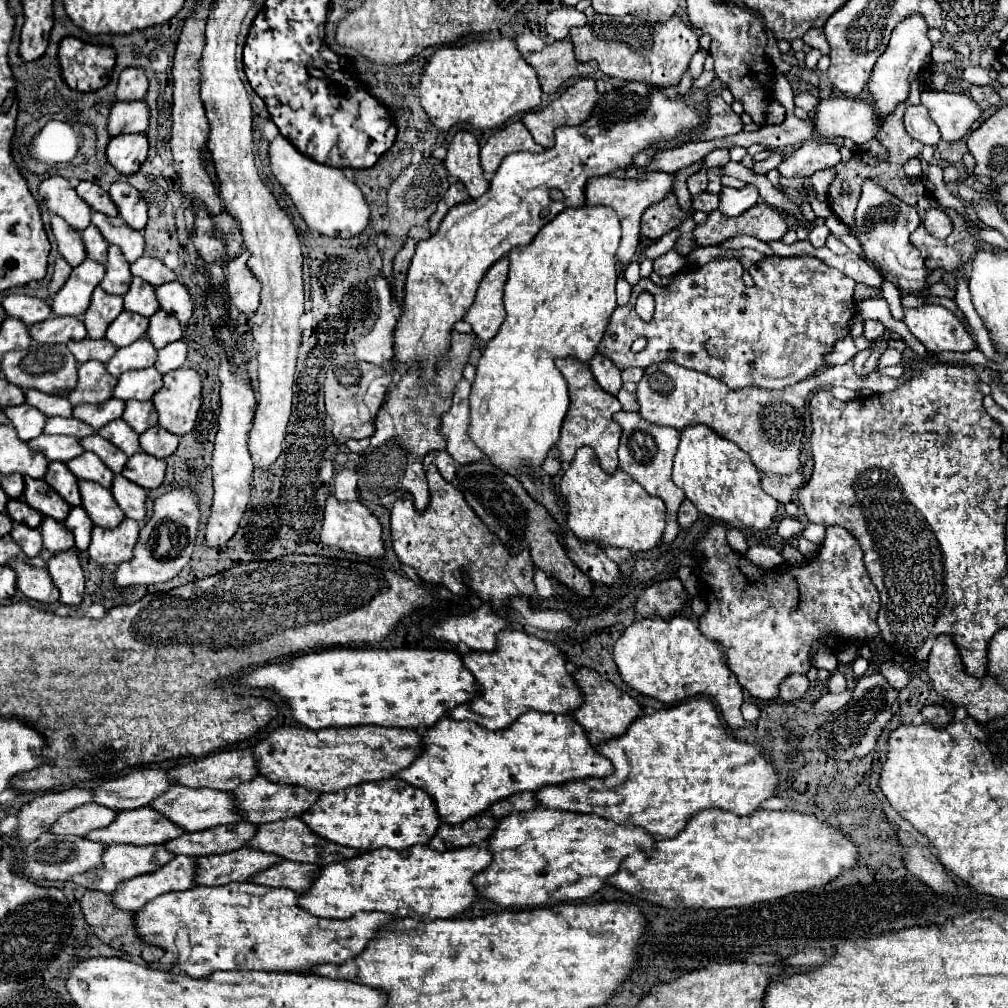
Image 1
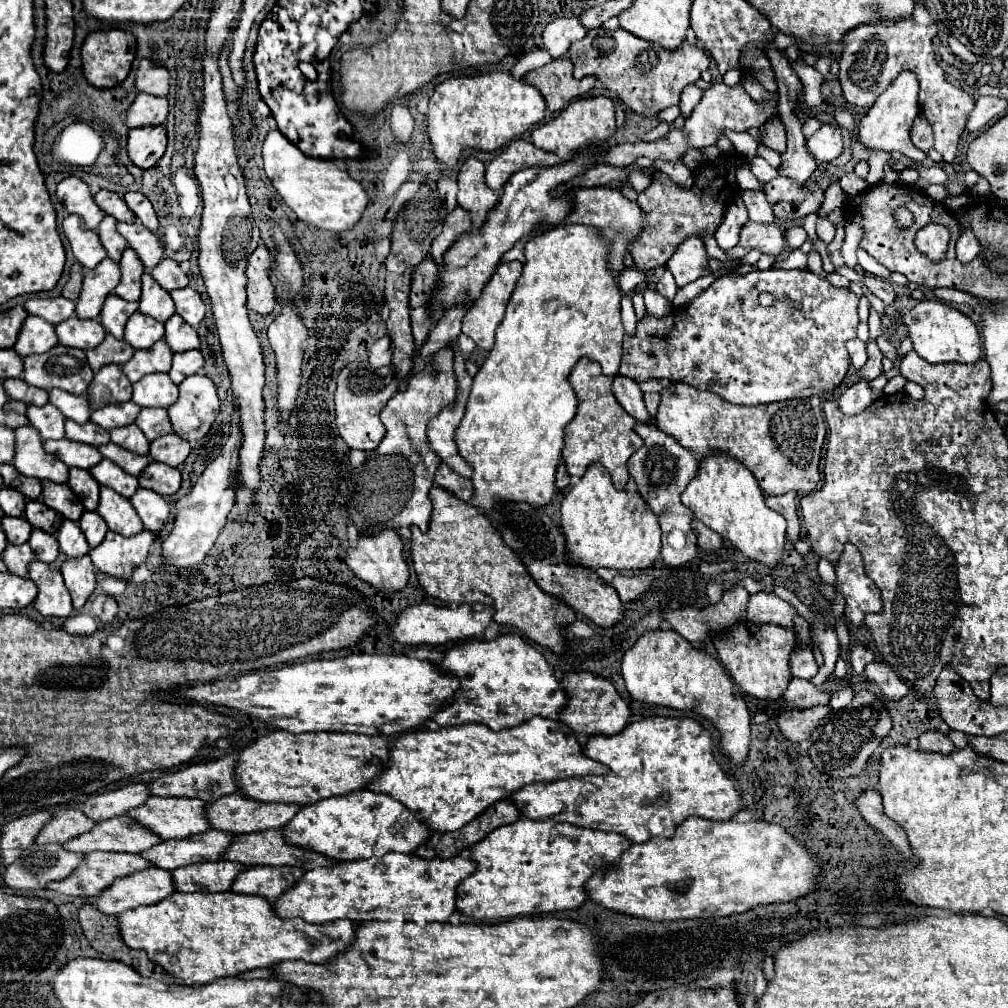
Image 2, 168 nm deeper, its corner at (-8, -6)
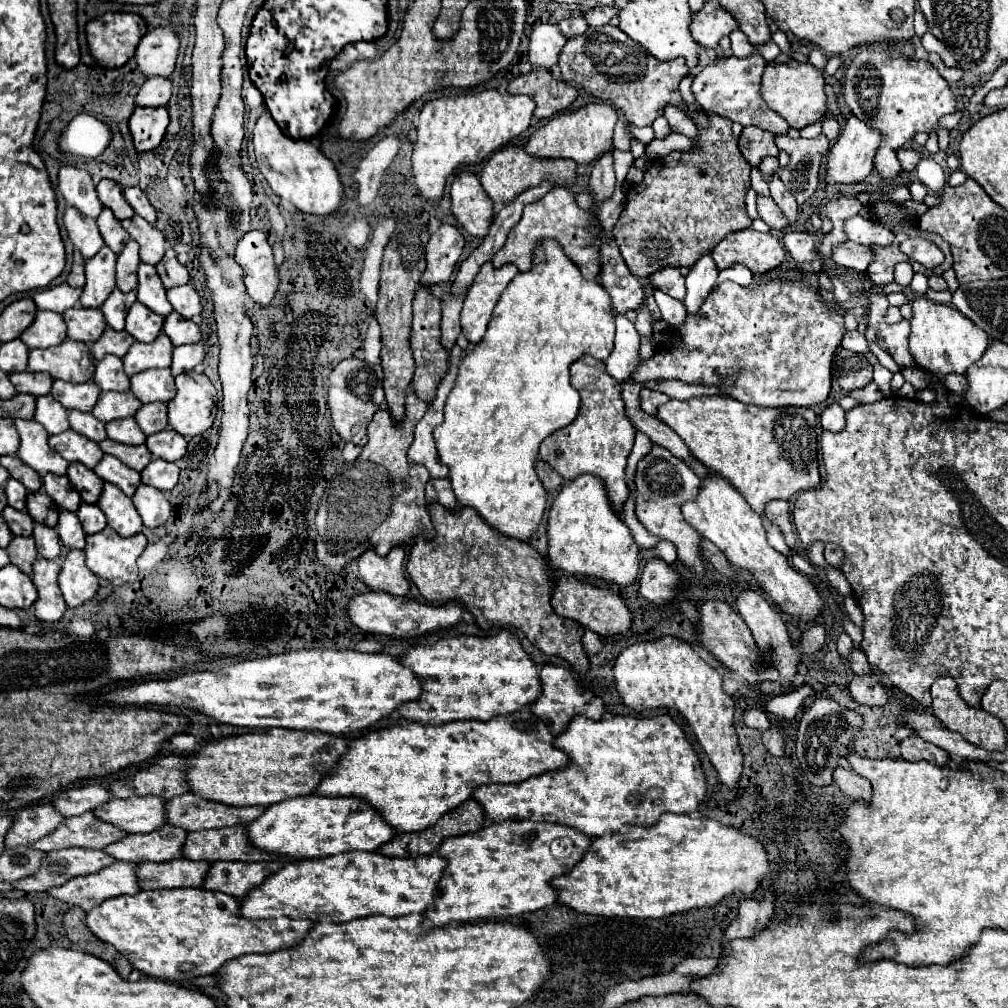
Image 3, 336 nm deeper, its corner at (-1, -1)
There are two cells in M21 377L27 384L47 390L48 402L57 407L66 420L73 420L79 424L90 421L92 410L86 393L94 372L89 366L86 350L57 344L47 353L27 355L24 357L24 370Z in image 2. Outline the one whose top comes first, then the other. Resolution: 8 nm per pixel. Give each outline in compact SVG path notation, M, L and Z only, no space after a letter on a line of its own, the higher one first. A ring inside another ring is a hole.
M57 344L47 353L24 357L24 370L21 377L27 384L47 392L53 388L59 388L74 395L86 395L94 372L89 366L86 350Z
M59 388L48 392L48 402L57 407L66 420L73 420L79 424L90 421L92 410L86 395L74 395Z

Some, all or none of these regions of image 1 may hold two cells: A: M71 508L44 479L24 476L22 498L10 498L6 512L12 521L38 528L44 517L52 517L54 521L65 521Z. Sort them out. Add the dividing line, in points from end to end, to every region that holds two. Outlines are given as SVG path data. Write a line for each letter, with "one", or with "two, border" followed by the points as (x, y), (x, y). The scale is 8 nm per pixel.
A: two, border (21, 499), (32, 507), (43, 517)

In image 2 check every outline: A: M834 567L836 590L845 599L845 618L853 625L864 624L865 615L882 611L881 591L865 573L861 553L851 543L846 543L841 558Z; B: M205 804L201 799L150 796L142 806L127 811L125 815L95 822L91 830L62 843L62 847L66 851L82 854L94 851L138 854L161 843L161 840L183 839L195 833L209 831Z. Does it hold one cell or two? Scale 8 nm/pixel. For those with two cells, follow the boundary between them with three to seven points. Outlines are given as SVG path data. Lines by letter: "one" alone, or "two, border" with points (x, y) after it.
A: one
B: two, border (126, 814), (144, 826), (161, 839)

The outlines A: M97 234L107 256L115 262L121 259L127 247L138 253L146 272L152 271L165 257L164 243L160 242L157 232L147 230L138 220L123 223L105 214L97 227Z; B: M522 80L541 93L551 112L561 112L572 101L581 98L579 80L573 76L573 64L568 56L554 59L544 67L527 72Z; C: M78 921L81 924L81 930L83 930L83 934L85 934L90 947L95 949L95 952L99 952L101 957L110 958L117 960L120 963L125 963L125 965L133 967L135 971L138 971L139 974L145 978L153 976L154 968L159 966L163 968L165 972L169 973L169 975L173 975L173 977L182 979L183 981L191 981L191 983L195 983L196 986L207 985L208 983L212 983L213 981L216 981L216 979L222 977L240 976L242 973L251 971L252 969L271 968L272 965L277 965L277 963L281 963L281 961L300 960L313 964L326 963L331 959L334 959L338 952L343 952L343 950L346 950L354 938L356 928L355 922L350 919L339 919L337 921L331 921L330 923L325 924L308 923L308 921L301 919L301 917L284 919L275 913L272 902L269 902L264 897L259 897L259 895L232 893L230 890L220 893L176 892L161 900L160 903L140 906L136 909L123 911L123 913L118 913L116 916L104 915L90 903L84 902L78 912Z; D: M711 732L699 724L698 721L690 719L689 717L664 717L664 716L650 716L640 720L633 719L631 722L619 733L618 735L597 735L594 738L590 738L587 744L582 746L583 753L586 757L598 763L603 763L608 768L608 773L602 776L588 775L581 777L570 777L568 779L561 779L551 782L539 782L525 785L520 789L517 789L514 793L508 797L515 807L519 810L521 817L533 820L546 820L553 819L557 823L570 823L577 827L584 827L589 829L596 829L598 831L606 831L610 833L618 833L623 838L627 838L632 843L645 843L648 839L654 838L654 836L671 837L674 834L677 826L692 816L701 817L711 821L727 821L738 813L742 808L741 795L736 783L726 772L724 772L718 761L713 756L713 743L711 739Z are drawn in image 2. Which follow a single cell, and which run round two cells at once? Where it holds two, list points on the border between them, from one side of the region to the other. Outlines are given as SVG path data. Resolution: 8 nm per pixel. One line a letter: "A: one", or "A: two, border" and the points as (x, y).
A: two, border (117, 221), (115, 225), (116, 230), (128, 246)
B: one
C: two, border (116, 916), (118, 935), (122, 941), (131, 948), (142, 949), (155, 966)
D: one

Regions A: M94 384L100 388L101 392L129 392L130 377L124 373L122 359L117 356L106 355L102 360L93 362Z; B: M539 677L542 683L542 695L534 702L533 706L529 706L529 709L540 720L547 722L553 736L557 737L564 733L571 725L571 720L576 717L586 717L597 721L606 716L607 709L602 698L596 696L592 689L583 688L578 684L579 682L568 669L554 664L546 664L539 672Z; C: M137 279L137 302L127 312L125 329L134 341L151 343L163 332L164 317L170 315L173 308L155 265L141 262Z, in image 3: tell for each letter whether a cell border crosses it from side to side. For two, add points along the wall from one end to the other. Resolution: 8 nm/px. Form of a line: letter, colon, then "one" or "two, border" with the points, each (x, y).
A: one
B: one
C: two, border (137, 301), (139, 300), (163, 317)

